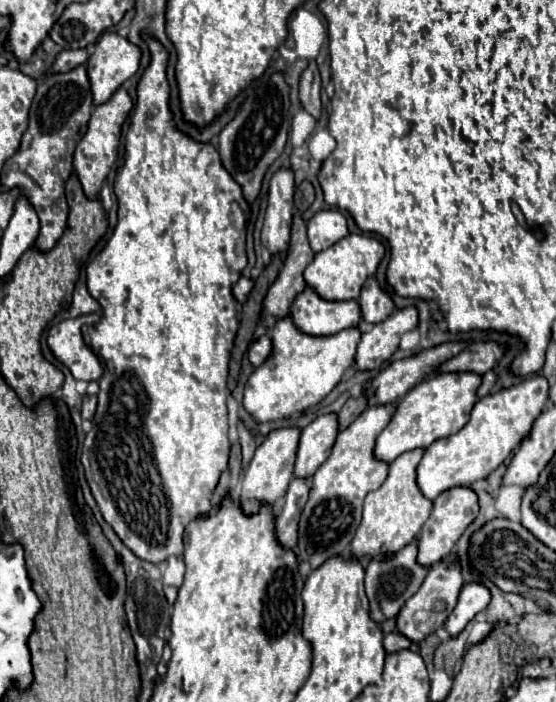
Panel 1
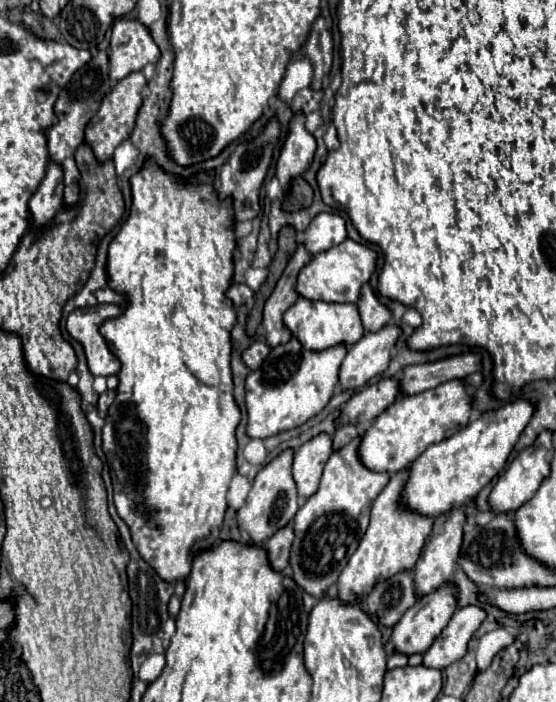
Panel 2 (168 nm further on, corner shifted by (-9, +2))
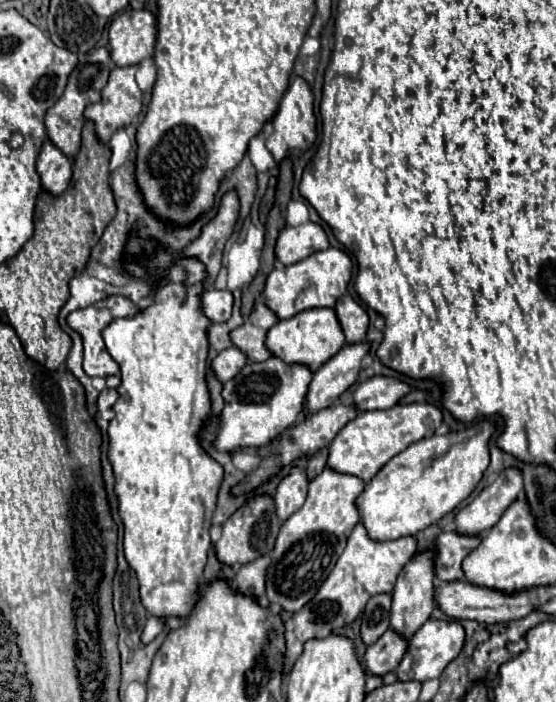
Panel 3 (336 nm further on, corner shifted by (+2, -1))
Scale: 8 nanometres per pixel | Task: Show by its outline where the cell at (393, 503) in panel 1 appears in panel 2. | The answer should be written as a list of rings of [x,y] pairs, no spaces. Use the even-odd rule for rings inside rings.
[[[404,470],[392,476],[388,486],[372,504],[370,526],[336,582],[338,598],[342,602],[354,602],[356,598],[370,594],[374,584],[384,582],[398,572],[410,572],[420,556],[420,550],[432,530],[432,520],[426,516],[416,516],[414,512],[404,512],[404,508],[396,508],[396,488],[400,488],[400,480],[404,480]]]

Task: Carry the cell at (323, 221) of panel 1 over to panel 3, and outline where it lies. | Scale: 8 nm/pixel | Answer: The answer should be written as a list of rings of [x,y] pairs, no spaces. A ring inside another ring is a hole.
[[[307,221],[297,227],[285,227],[279,233],[275,253],[283,265],[293,265],[327,247],[329,247],[329,239],[325,229],[319,223]]]

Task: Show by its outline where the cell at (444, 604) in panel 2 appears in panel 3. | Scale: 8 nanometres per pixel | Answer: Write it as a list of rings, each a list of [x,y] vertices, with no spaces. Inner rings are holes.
[[[391,627],[373,643],[367,647],[365,653],[365,671],[371,675],[385,675],[389,671],[395,671],[401,659],[405,657],[409,649],[409,639],[405,639],[401,633],[393,631]]]

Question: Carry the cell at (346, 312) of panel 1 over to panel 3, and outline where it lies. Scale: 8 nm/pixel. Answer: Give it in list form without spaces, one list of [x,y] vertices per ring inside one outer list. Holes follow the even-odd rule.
[[[307,309],[275,323],[267,333],[265,345],[285,363],[305,363],[313,371],[317,371],[345,345],[345,335],[341,335],[341,325],[337,323],[337,315],[333,315],[333,309]]]

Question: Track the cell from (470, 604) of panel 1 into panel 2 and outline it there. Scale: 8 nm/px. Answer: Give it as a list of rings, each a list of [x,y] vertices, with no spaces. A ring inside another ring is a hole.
[[[466,606],[462,610],[456,610],[442,634],[426,650],[422,666],[444,670],[450,664],[458,662],[466,654],[468,642],[472,634],[480,628],[484,618],[486,612],[480,606]]]

